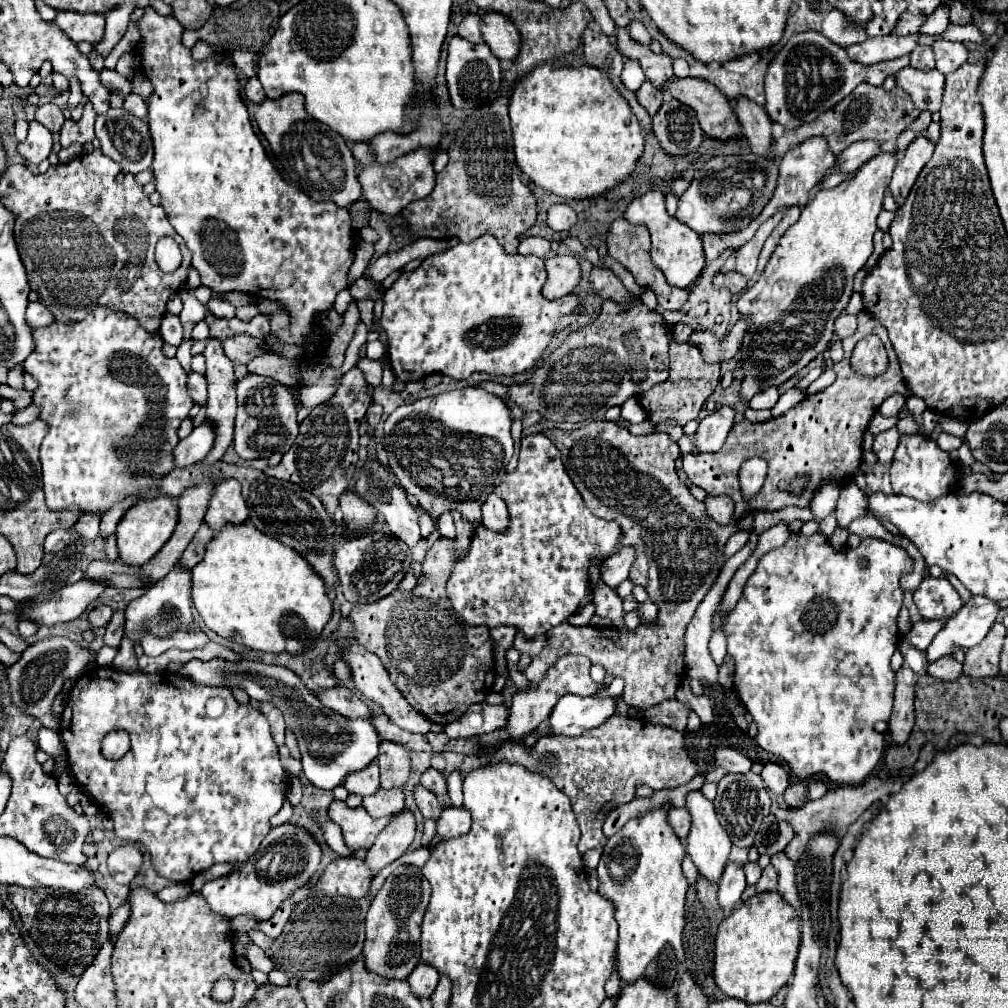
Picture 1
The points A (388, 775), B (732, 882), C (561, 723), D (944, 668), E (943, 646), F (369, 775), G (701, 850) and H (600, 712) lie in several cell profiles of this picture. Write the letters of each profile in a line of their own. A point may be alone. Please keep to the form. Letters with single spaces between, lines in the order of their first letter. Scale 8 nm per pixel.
A
B
C H
D
E
F
G

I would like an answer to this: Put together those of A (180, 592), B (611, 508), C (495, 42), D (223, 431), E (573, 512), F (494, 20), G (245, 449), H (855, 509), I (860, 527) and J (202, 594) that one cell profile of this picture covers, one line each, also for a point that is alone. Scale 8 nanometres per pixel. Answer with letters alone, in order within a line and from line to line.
A
B
C F
D
E
G
H
I
J

